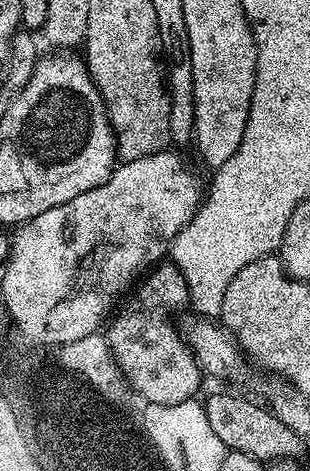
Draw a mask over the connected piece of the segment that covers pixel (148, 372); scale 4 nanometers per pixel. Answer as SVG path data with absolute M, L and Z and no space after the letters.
M167 260L156 265L138 286L131 307L120 309L114 315L115 323L106 327L105 337L111 351L127 377L128 387L134 393L136 390L144 403L168 406L190 402L198 395L195 393L199 390L199 381L204 381L205 375L199 369L199 362L191 353L186 337L171 323L171 313L186 307L191 300L185 276L181 276L174 262Z

